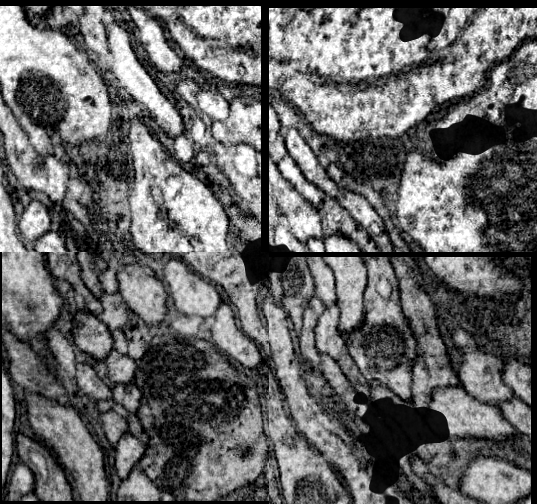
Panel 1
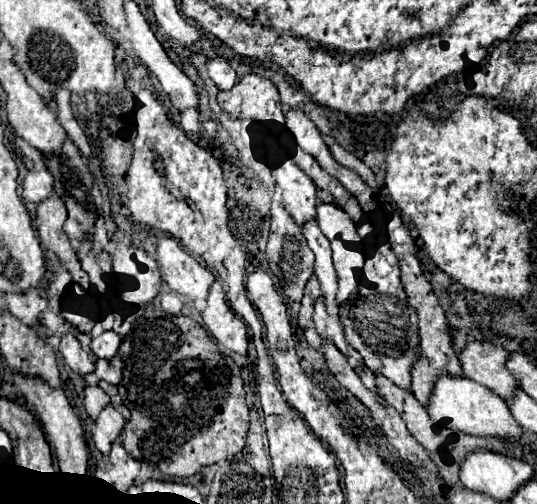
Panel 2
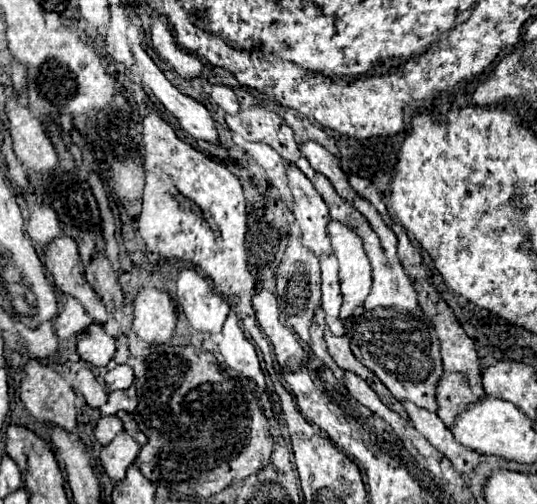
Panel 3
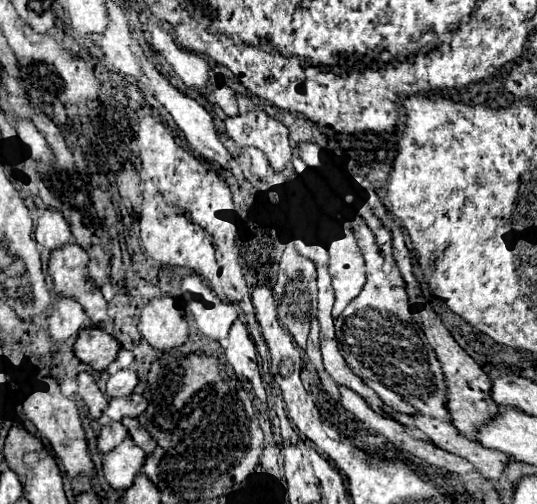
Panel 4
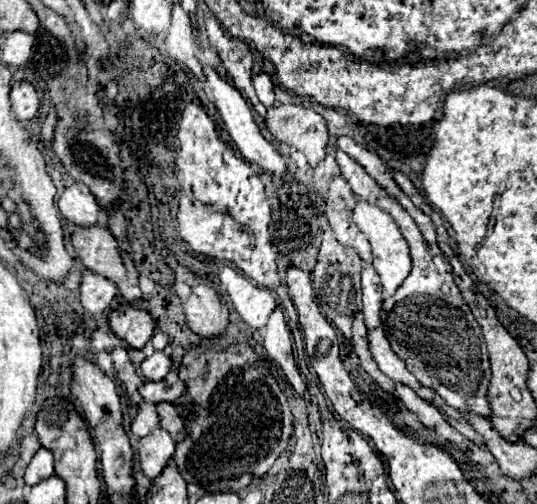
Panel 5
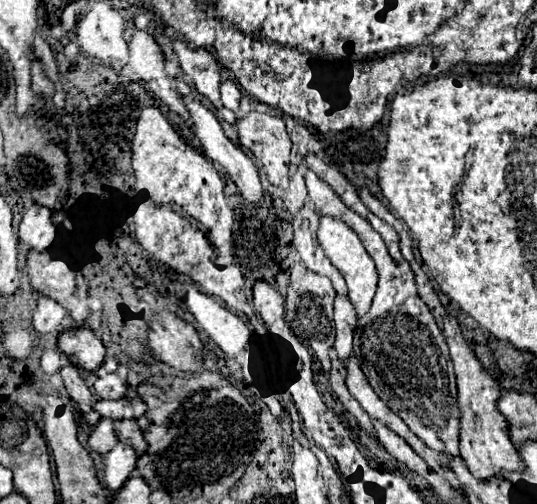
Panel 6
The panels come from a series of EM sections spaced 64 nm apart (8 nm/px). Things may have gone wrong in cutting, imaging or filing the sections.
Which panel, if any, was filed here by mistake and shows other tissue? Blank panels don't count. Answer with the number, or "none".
none

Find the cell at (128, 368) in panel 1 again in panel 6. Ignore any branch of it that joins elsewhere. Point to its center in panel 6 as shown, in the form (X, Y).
(111, 387)

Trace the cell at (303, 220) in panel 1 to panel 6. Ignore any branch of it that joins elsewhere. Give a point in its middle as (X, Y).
(305, 227)

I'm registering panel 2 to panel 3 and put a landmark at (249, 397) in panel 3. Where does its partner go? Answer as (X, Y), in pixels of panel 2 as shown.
(232, 375)

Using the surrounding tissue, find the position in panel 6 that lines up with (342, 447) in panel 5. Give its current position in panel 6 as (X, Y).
(310, 466)

